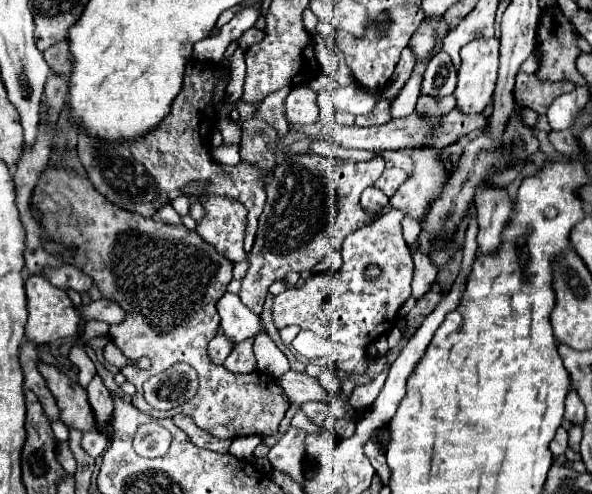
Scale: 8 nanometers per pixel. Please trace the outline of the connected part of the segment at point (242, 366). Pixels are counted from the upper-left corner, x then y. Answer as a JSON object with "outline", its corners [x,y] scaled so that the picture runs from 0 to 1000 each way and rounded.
{"outline":[[[417,686],[410,690],[407,698],[400,698],[394,706],[394,715],[380,727],[377,743],[394,751],[394,755],[424,755],[424,751],[434,751],[434,735],[431,735],[431,719],[427,719],[427,702],[424,702],[427,686]]]}

